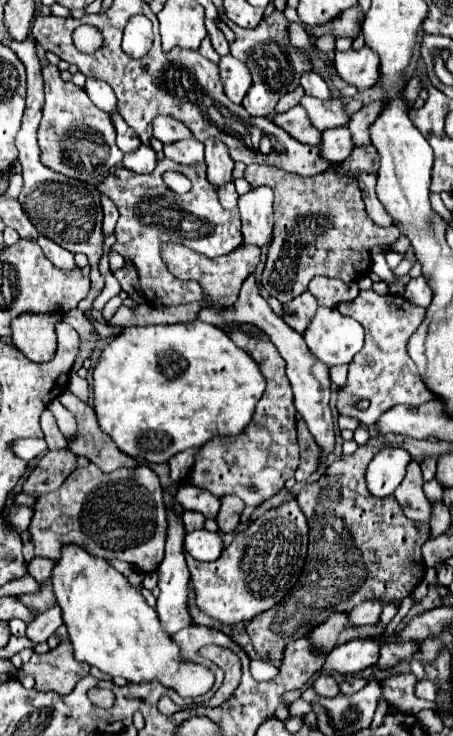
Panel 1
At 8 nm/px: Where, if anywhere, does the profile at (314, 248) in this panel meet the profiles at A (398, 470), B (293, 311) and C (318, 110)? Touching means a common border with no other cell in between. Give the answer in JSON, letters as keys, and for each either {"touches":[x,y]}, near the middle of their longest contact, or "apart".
{"A":"apart","B":{"touches":[294,297]},"C":"apart"}

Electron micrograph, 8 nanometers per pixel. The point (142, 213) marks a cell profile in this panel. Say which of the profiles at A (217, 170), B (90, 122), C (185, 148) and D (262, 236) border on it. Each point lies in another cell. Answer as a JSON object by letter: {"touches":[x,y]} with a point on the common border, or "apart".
{"A":{"touches":[207,180]},"B":{"touches":[111,170]},"C":{"touches":[182,164]},"D":{"touches":[241,225]}}

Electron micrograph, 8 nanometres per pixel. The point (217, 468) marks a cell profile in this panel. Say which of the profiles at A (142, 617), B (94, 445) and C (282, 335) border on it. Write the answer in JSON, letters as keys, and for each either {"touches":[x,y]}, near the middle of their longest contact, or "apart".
{"A":"apart","B":"apart","C":{"touches":[285,369]}}

